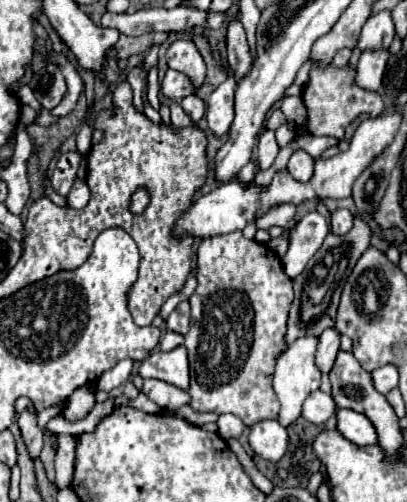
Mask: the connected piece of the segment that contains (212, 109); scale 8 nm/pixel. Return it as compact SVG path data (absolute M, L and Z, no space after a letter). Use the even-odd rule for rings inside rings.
M229 76L221 86L213 90L207 100L207 122L211 132L221 138L229 132L233 124L233 92L235 92L235 78Z

